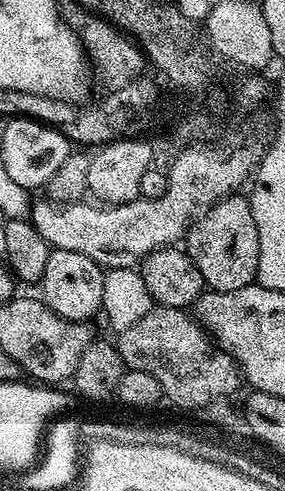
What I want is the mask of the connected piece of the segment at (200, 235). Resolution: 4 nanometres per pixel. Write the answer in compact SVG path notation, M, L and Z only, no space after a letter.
M243 193L228 197L209 206L188 227L186 252L194 260L209 291L234 292L256 282L258 272L258 228L254 224L251 201Z

